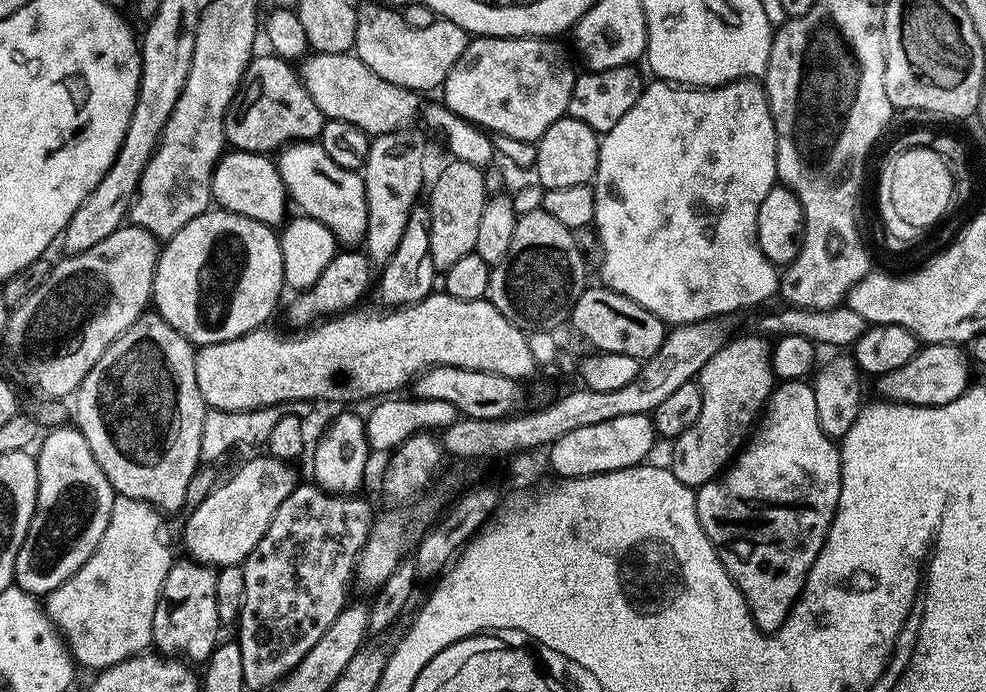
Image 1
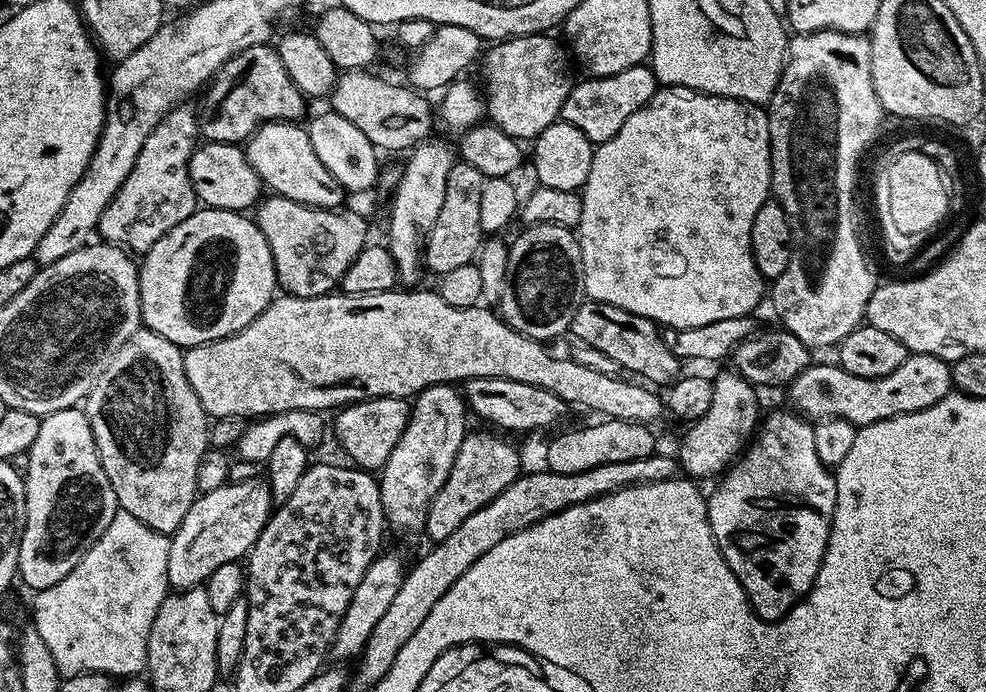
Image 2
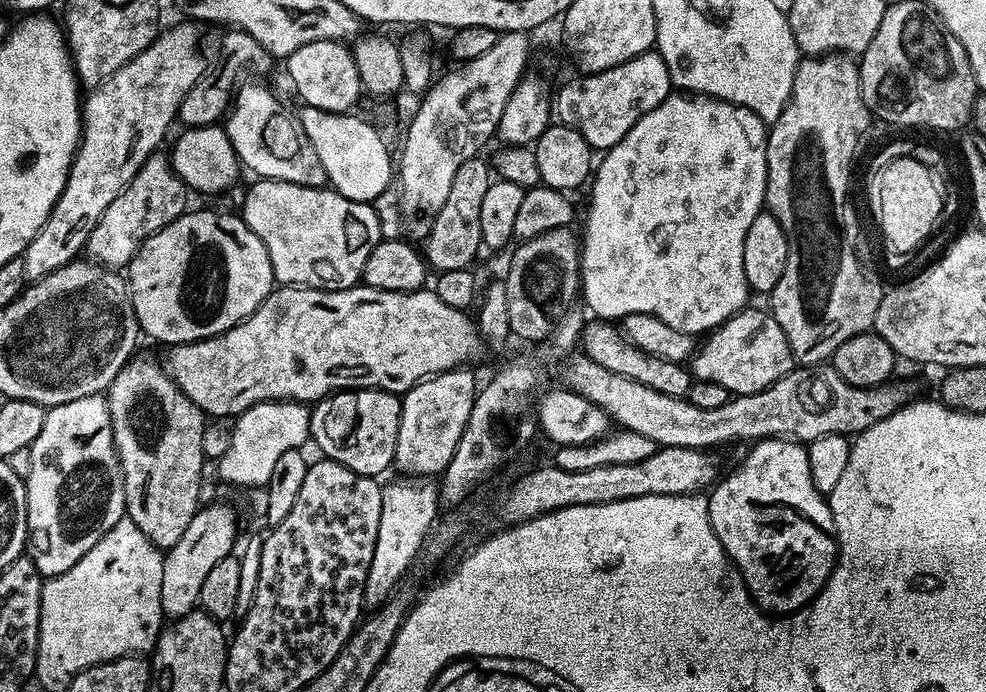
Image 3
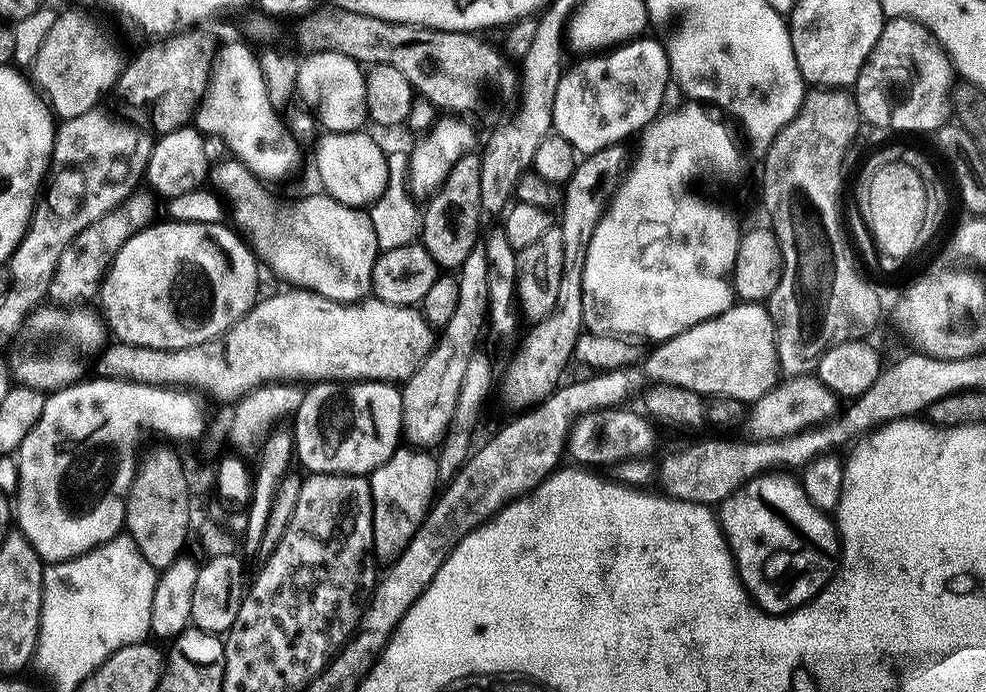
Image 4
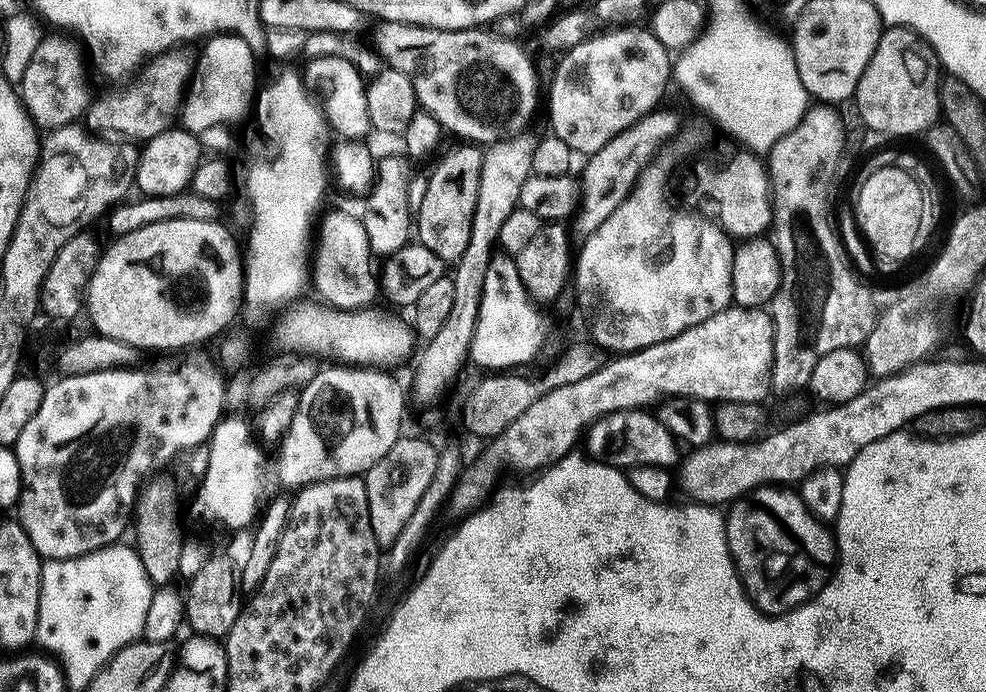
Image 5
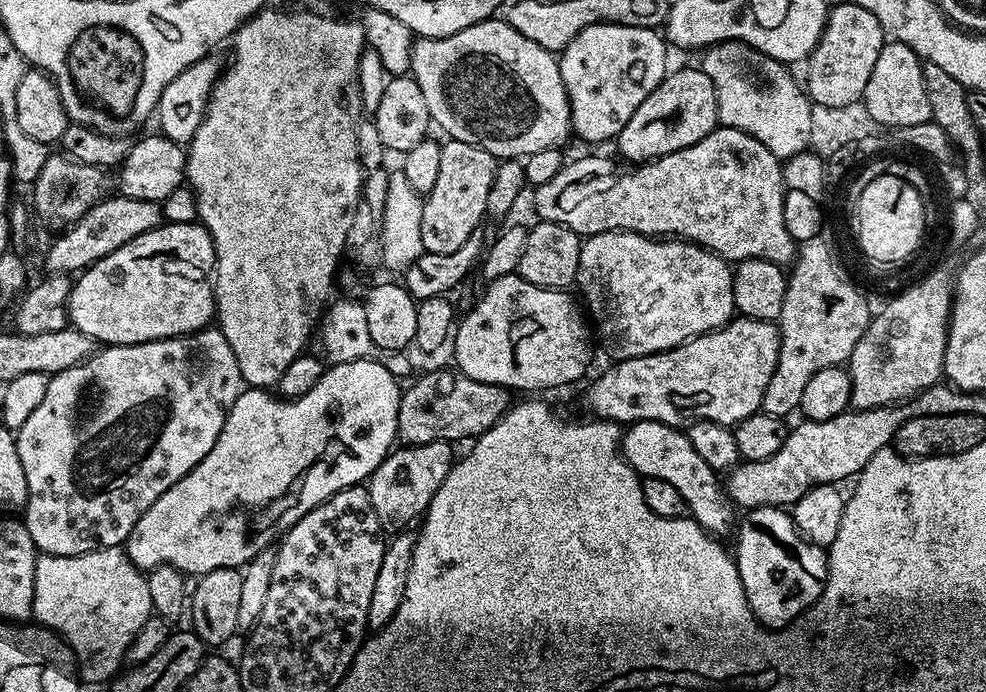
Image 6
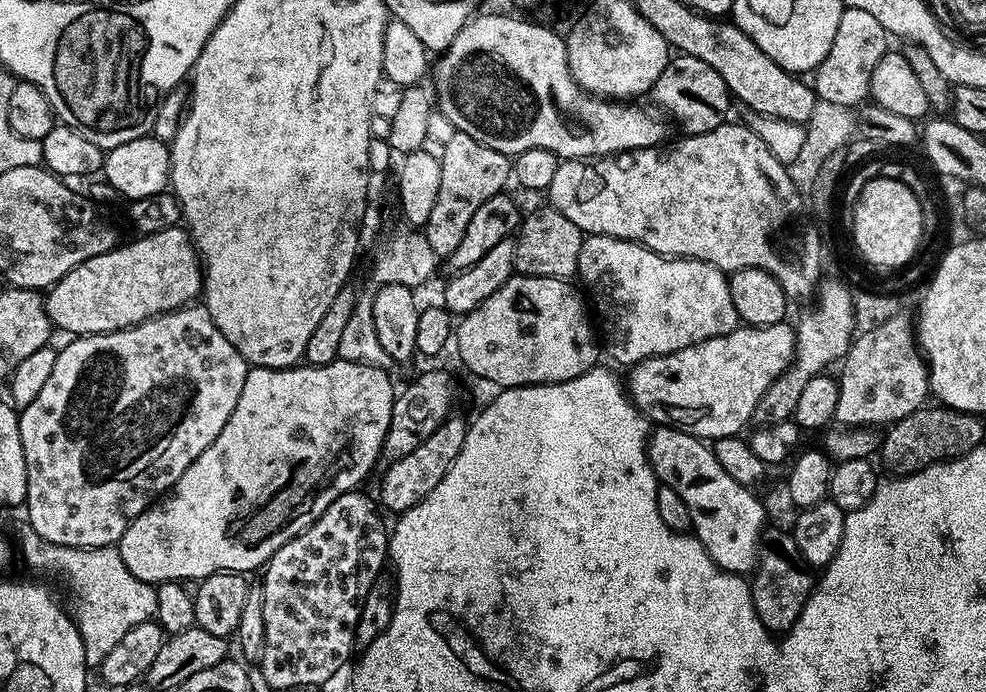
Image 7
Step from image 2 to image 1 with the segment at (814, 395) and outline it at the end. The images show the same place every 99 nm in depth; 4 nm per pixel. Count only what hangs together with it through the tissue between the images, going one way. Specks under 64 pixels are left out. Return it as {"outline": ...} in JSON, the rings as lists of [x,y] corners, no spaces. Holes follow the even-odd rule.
{"outline":[[[924,344],[914,354],[914,358],[906,362],[906,366],[898,366],[898,370],[890,370],[875,377],[874,384],[881,401],[933,408],[954,402],[968,391],[968,372],[970,373],[968,353],[961,345]]]}

